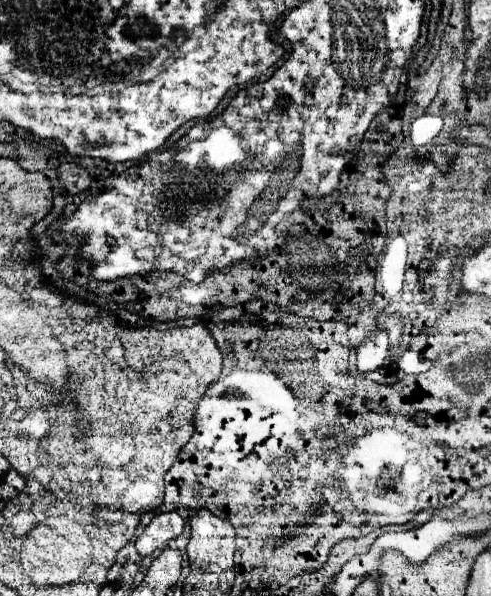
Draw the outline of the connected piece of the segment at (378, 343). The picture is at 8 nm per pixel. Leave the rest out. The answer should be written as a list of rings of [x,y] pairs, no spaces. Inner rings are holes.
[[[384,332],[380,334],[374,334],[372,338],[364,340],[362,344],[358,344],[358,370],[362,374],[368,374],[368,372],[374,372],[378,368],[384,366],[384,358],[388,354],[388,338]]]

